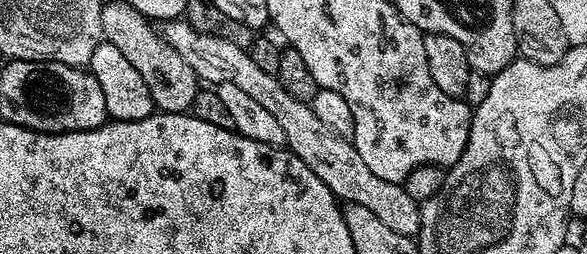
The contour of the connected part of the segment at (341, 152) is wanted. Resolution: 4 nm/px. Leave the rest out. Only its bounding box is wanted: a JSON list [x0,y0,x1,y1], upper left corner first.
[162,20,420,238]

